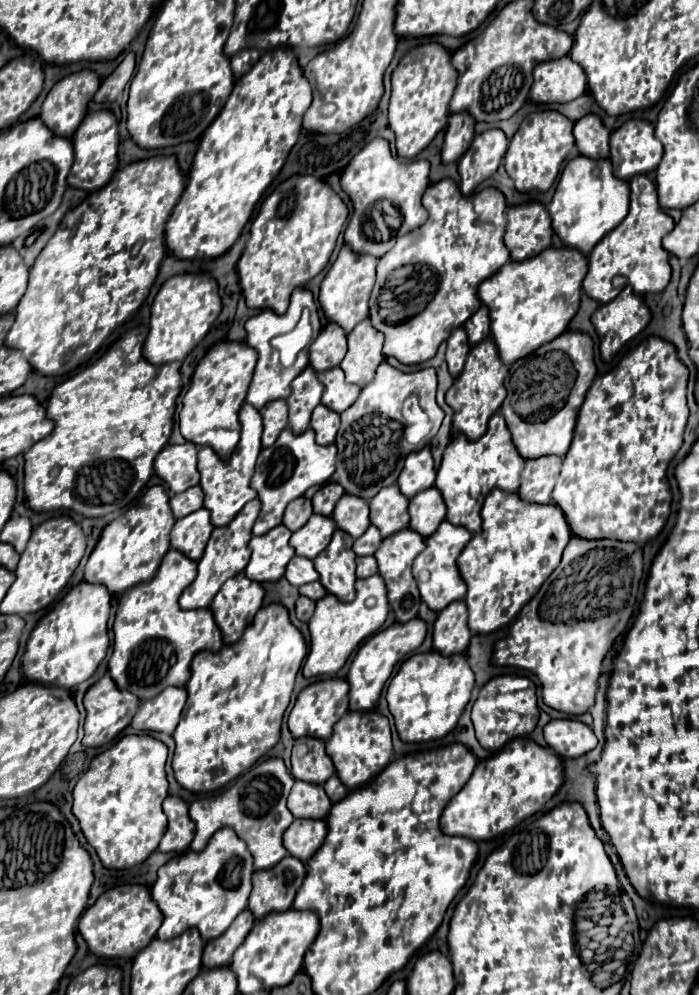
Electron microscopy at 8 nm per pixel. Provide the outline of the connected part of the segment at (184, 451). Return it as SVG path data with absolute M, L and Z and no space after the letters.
M185 442L181 446L167 444L155 458L155 472L167 482L169 490L175 494L197 486L197 446L191 442Z

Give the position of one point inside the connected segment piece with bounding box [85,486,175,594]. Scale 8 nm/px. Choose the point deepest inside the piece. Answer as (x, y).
(130, 549)

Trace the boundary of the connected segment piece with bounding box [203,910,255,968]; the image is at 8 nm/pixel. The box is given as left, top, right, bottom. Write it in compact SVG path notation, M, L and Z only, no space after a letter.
M243 910L233 924L215 940L209 940L205 944L205 952L203 952L203 968L219 968L219 966L229 966L233 952L237 950L237 946L245 940L245 936L249 934L249 930L253 928L255 918L249 910Z

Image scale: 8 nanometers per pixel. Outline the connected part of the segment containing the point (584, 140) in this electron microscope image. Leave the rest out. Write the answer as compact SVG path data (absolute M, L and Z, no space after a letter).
M595 114L583 116L575 122L575 142L583 156L587 158L609 158L609 130L603 126L601 118Z

